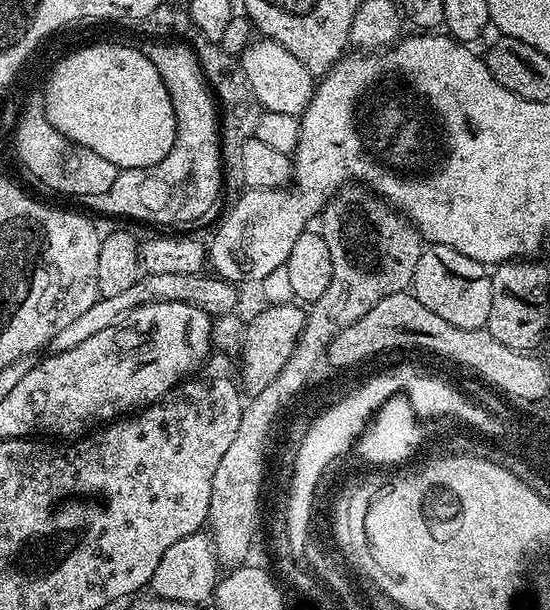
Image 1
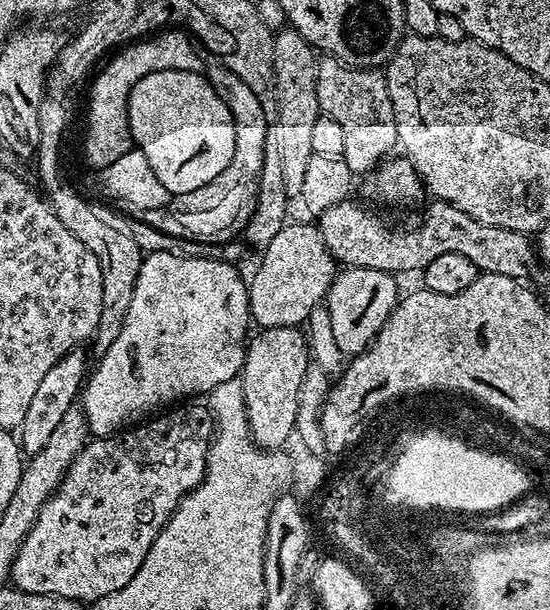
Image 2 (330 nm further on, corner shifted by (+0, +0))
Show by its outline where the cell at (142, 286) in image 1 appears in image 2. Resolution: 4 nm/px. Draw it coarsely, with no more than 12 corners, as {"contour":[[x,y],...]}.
{"contour":[[285,223],[248,284],[260,328],[325,303],[338,265],[319,227]]}

